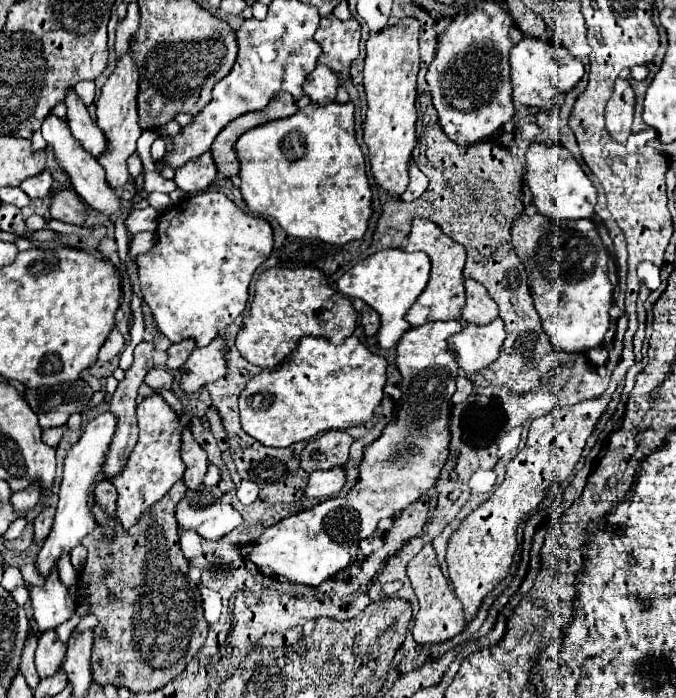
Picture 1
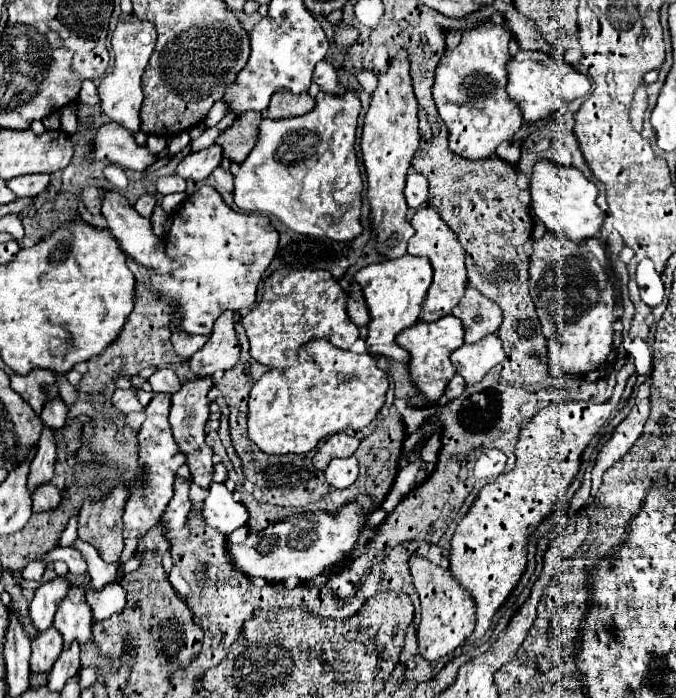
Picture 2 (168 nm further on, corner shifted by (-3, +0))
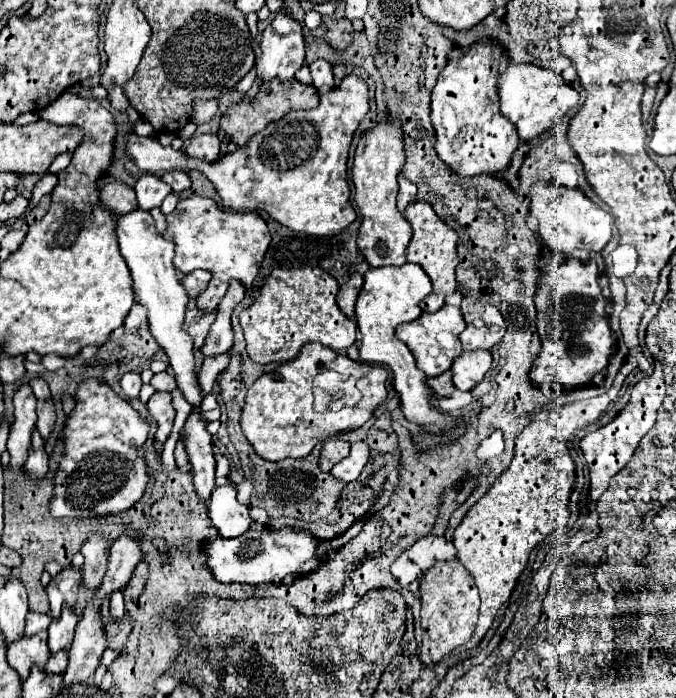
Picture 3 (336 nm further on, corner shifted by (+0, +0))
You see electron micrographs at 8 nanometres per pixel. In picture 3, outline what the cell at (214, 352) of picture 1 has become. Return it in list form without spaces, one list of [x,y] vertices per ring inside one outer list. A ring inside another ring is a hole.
[[[233,281],[229,285],[227,295],[223,297],[221,305],[217,307],[217,319],[211,325],[211,331],[205,339],[205,345],[201,347],[201,353],[205,357],[215,357],[221,353],[227,353],[233,347],[233,331],[231,331],[231,313],[237,303],[241,303],[245,297],[245,289]]]

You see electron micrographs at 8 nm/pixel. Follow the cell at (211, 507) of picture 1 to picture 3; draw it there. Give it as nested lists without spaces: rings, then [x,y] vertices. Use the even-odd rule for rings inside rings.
[[[233,485],[213,489],[209,499],[209,519],[221,537],[239,537],[251,525],[249,507],[237,501],[237,491]]]

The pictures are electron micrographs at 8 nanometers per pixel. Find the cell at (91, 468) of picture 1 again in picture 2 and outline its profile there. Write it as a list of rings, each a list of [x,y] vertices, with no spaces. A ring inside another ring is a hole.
[[[130,387],[130,389],[116,389],[114,397],[112,397],[112,405],[118,411],[124,411],[124,413],[142,409],[142,405],[140,405],[140,401],[136,397],[136,389],[134,387]]]

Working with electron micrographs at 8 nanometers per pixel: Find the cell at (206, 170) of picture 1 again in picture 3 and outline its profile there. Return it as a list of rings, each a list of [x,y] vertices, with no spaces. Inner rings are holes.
[[[205,133],[205,135],[195,135],[189,141],[185,153],[191,159],[201,159],[201,161],[213,163],[219,157],[219,147],[221,147],[221,139],[217,135]]]

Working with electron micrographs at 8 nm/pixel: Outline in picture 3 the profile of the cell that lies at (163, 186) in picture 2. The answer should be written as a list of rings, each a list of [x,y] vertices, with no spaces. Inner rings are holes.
[[[167,171],[167,173],[161,175],[161,179],[167,185],[171,185],[171,189],[175,193],[181,193],[181,191],[185,191],[185,189],[191,187],[191,179],[189,179],[189,175],[185,171]]]

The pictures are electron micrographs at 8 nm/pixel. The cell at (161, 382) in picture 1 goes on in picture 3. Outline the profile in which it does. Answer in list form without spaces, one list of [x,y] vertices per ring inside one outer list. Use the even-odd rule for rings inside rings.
[[[155,373],[153,379],[151,379],[151,385],[155,391],[173,391],[175,389],[175,379],[169,375],[169,373]]]

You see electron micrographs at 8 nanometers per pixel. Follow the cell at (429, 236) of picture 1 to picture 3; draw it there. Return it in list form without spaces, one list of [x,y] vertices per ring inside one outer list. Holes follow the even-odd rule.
[[[423,201],[411,203],[407,207],[405,219],[413,227],[413,239],[411,239],[409,247],[407,247],[407,261],[421,263],[421,267],[431,277],[433,293],[425,299],[425,311],[433,313],[433,311],[437,311],[437,309],[441,309],[445,305],[445,295],[453,293],[457,289],[457,279],[455,279],[455,269],[459,265],[459,257],[457,257],[457,233],[447,223],[443,223],[437,217],[437,213],[433,211],[433,207],[429,203],[423,203]]]

